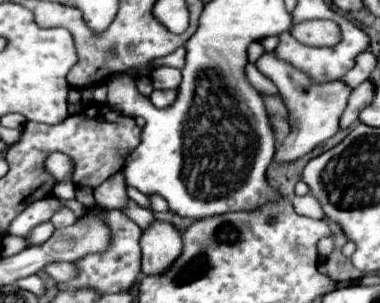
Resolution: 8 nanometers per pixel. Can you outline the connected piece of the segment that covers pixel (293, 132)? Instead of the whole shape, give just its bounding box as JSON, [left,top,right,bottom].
[256,53,350,165]

